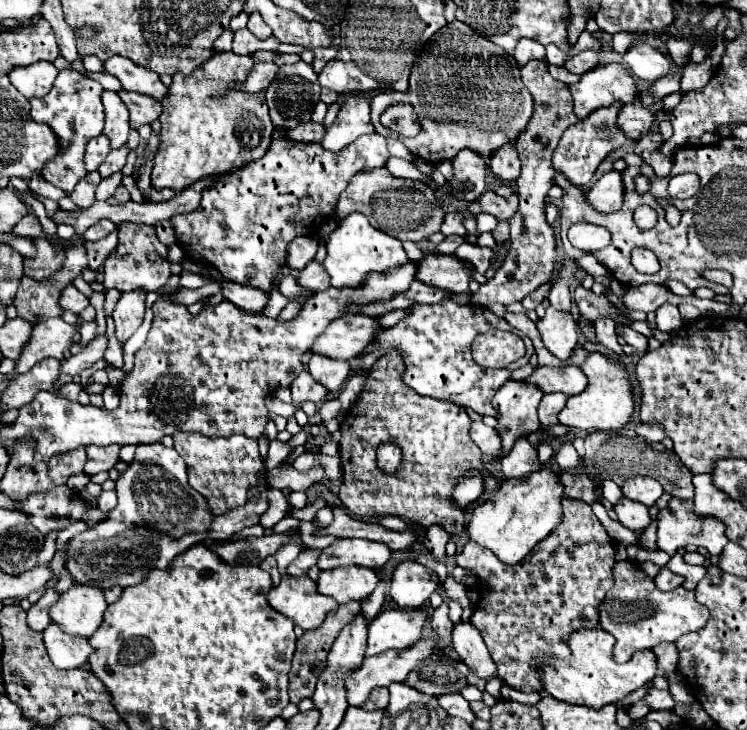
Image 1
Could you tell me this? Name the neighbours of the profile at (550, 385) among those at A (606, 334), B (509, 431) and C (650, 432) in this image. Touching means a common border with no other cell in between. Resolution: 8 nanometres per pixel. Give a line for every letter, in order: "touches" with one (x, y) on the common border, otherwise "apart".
A: apart
B: touches (535, 386)
C: apart

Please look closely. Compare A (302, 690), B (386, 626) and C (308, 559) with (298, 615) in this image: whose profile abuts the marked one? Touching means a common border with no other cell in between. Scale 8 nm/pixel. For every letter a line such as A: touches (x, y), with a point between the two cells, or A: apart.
A: touches (324, 619)
B: apart
C: touches (297, 575)

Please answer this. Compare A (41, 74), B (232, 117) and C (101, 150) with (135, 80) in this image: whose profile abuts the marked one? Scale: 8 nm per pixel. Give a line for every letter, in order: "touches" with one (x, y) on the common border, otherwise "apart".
A: apart
B: touches (166, 96)
C: apart

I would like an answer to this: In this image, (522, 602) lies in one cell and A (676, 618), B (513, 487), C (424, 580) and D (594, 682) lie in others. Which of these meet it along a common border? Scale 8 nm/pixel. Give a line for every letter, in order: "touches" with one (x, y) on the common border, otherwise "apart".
A: touches (604, 595)
B: touches (531, 551)
C: apart
D: touches (557, 656)

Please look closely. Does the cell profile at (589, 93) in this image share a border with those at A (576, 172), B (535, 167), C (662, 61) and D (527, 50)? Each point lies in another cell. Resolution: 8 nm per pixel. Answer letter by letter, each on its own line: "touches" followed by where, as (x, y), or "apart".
A: touches (600, 108)
B: touches (572, 104)
C: touches (632, 75)
D: apart

